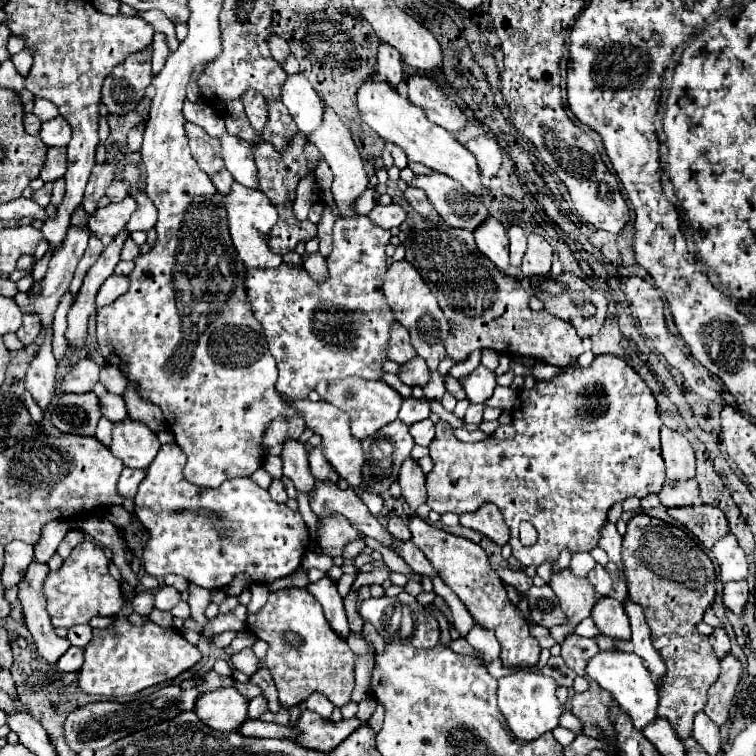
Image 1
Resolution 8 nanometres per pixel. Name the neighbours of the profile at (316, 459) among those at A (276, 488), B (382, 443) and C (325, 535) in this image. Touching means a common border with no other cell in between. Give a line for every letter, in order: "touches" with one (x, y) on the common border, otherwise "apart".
A: apart
B: apart
C: apart

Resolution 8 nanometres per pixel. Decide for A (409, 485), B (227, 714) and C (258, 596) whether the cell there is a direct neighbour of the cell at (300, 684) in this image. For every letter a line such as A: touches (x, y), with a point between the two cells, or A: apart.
A: apart
B: apart
C: touches (262, 606)

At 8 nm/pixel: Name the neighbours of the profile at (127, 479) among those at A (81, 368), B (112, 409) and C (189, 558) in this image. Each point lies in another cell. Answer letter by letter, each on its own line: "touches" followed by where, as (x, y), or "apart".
A: apart
B: apart
C: touches (141, 483)

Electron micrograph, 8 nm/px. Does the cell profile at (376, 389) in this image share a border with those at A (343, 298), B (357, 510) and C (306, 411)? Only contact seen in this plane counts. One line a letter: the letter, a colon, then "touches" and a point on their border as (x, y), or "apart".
A: touches (354, 376)
B: apart
C: touches (346, 415)

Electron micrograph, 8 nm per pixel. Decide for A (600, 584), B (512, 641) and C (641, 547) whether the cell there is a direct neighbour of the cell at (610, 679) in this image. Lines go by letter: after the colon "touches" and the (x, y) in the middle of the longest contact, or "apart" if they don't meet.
A: apart
B: apart
C: touches (658, 700)

